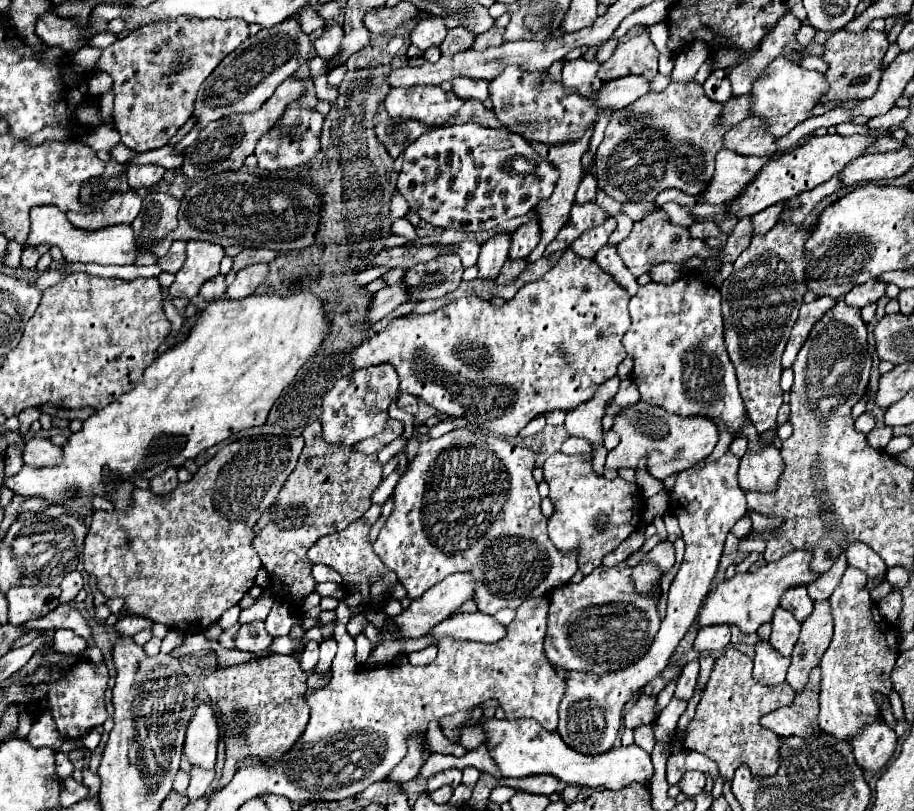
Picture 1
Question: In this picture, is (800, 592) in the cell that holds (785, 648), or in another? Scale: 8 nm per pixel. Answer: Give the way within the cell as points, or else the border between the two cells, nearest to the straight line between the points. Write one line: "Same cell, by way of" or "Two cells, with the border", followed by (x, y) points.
Two cells, with the border (780, 606), (790, 611), (790, 613), (792, 613), (792, 615), (794, 615), (794, 617), (796, 617), (796, 619), (801, 624)

